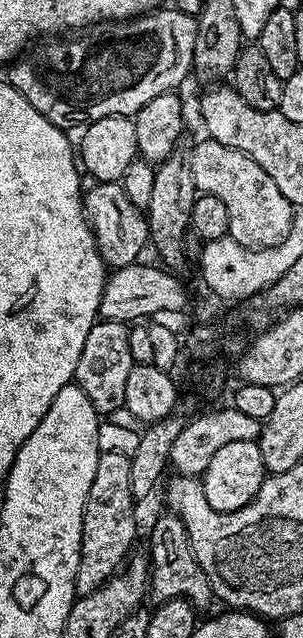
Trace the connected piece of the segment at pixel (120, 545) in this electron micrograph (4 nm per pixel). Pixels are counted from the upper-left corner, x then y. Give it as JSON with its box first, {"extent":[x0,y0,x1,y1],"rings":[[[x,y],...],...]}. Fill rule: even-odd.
{"extent":[76,452,137,597],"rings":[[[102,452],[97,459],[95,479],[83,511],[81,532],[81,558],[77,568],[76,596],[85,597],[103,587],[134,552],[133,540],[137,537],[137,513],[133,510],[135,498],[131,491],[130,454]],[[133,549],[133,550],[132,550]]]}

